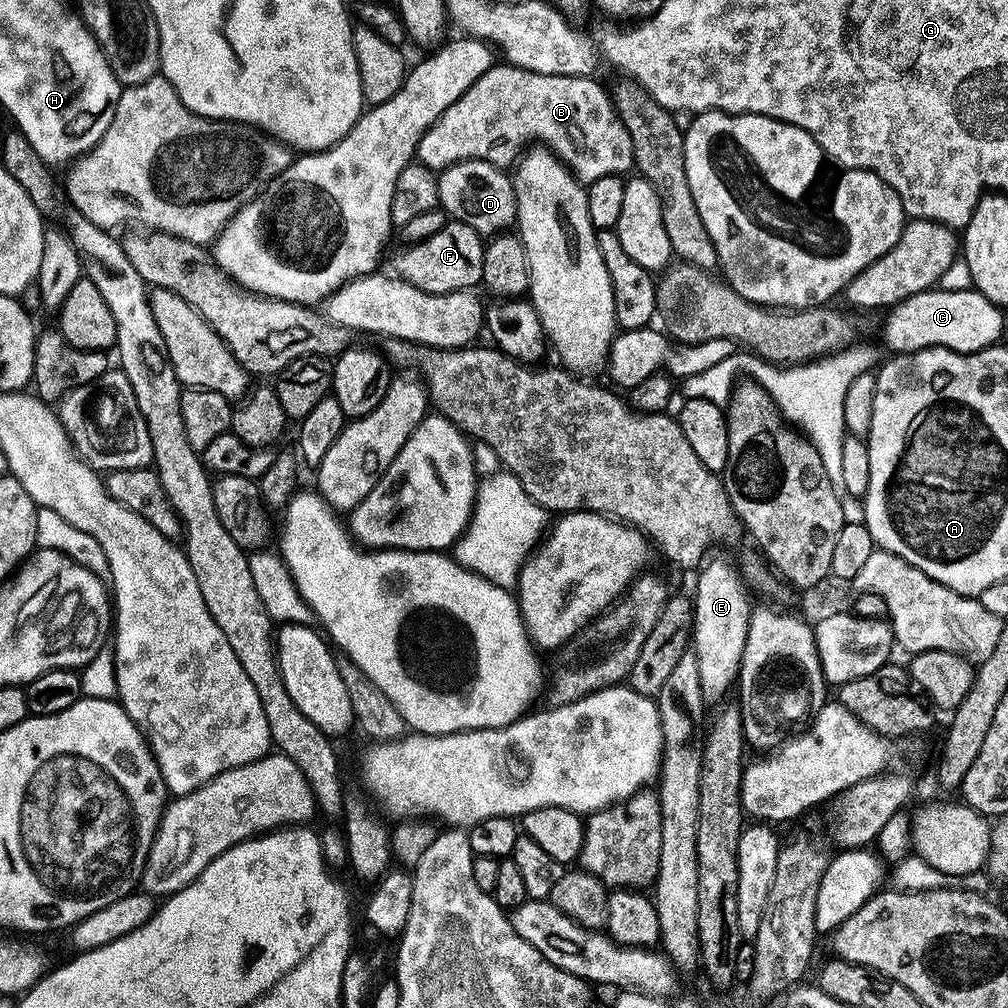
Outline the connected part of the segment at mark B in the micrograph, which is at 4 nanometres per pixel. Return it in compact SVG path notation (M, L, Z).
M507 62L497 63L486 70L486 74L482 74L482 78L478 78L478 82L474 82L474 86L470 86L470 90L466 90L458 102L454 102L454 106L450 106L431 124L420 139L416 156L419 163L433 170L443 170L463 160L485 160L507 169L517 163L521 153L533 142L539 142L554 152L585 186L598 178L631 173L634 168L634 146L622 118L612 105L607 87L603 88L591 75L559 77L555 74L538 74Z

